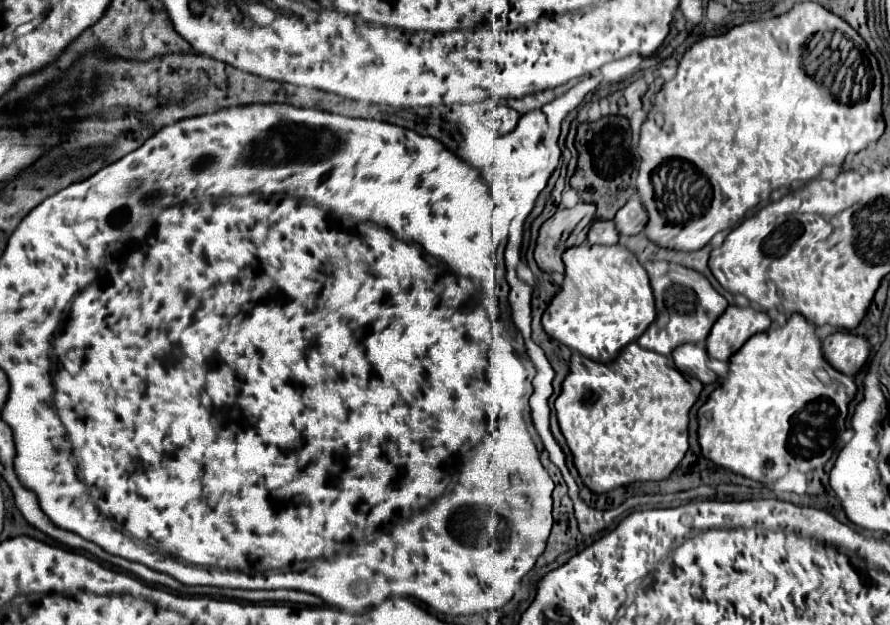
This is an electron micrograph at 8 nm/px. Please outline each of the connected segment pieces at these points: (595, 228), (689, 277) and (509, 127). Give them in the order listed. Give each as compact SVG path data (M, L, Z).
M593 221L587 241L589 243L599 243L599 245L615 245L619 239L619 233L611 221Z
M647 261L643 267L649 275L651 289L655 295L657 319L647 327L647 331L637 339L637 343L643 349L663 353L665 357L669 357L677 345L705 343L705 337L707 337L711 325L717 321L717 317L729 305L727 299L721 297L711 287L711 283L695 269L687 269L683 265L669 263L669 261Z
M507 107L501 109L501 113L499 113L499 131L503 131L503 133L513 131L515 125L517 125L517 117L519 117L519 113L513 111L513 109L507 109Z

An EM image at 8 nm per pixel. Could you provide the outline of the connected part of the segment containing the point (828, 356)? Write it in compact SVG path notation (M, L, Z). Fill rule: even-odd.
M835 331L829 337L825 337L821 347L823 347L825 361L831 363L837 371L841 371L847 377L859 373L859 369L863 367L871 351L867 339L843 331Z

